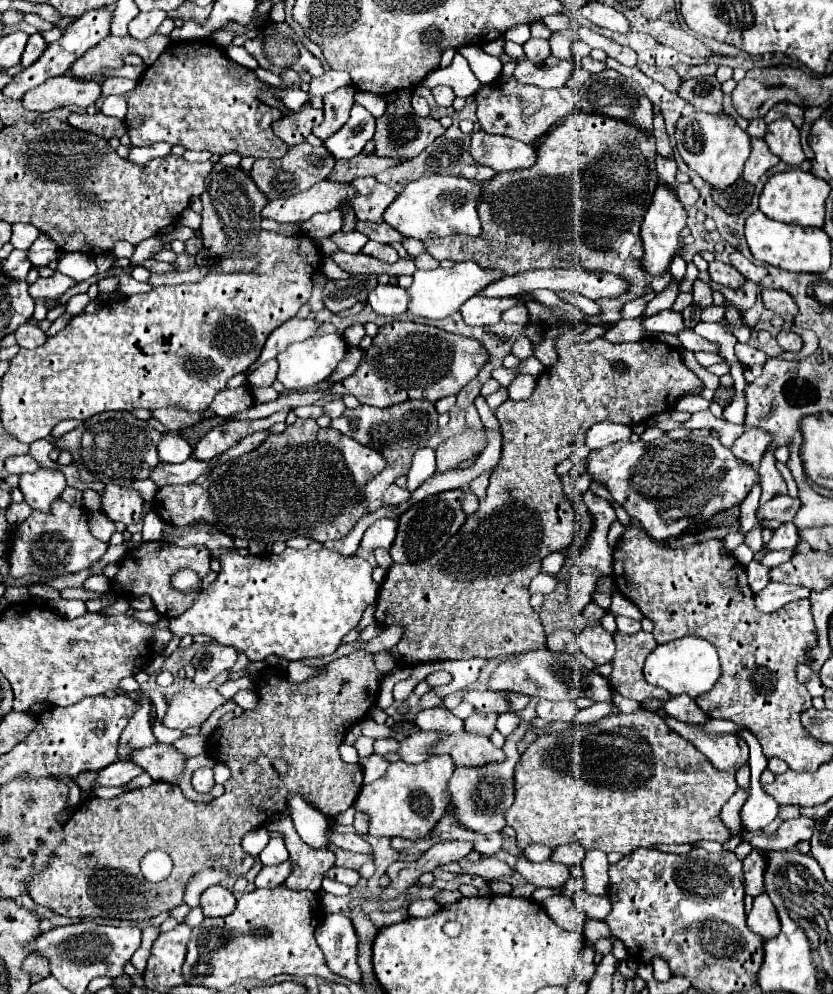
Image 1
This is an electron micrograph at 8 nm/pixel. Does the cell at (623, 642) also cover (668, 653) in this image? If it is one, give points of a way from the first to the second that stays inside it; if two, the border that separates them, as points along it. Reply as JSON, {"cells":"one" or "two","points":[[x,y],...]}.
{"cells":"two","points":[[657,644],[657,647],[648,655],[644,663],[643,674],[650,685],[663,688],[671,696]]}

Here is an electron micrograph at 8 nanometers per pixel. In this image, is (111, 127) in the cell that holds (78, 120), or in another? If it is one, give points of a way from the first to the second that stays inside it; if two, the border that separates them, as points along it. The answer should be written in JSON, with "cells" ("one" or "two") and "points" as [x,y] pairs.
{"cells":"one","points":[[111,125]]}

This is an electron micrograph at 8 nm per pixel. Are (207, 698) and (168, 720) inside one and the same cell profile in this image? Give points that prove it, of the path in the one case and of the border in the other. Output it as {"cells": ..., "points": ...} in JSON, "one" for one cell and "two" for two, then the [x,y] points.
{"cells":"one","points":[[187,710]]}

